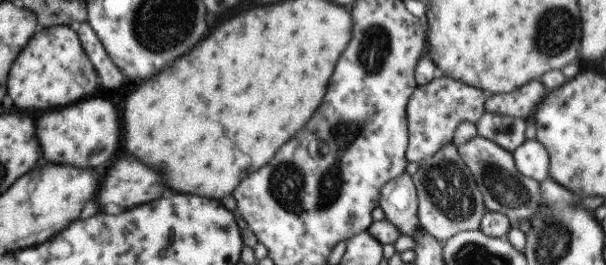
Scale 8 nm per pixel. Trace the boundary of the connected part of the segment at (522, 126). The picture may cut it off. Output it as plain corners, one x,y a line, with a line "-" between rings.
486,111
475,125
478,135
513,153
526,140
526,123
521,118

